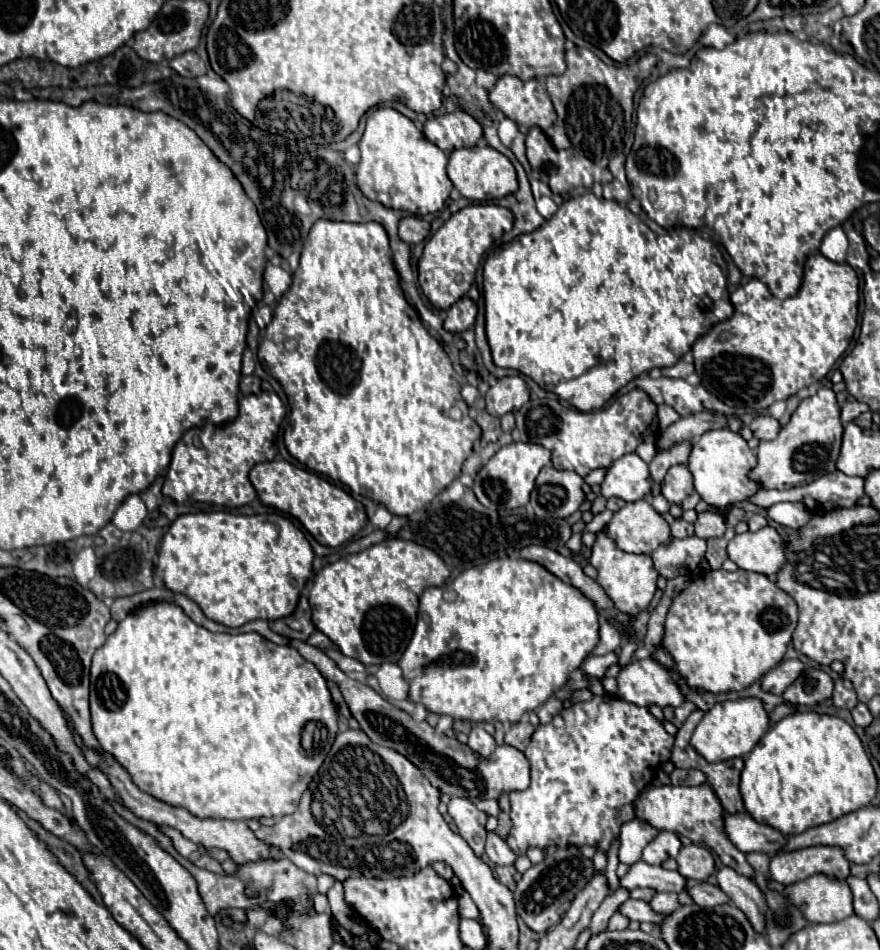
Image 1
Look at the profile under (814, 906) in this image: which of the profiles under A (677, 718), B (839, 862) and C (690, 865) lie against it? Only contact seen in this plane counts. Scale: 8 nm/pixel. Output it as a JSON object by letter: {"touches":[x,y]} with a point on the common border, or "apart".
{"A":"apart","B":{"touches":[817,873]},"C":"apart"}

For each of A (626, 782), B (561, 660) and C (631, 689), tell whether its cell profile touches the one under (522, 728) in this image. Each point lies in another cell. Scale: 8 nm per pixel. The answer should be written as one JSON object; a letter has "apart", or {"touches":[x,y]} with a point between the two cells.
{"A":{"touches":[530,739]},"B":{"touches":[517,720]},"C":"apart"}

